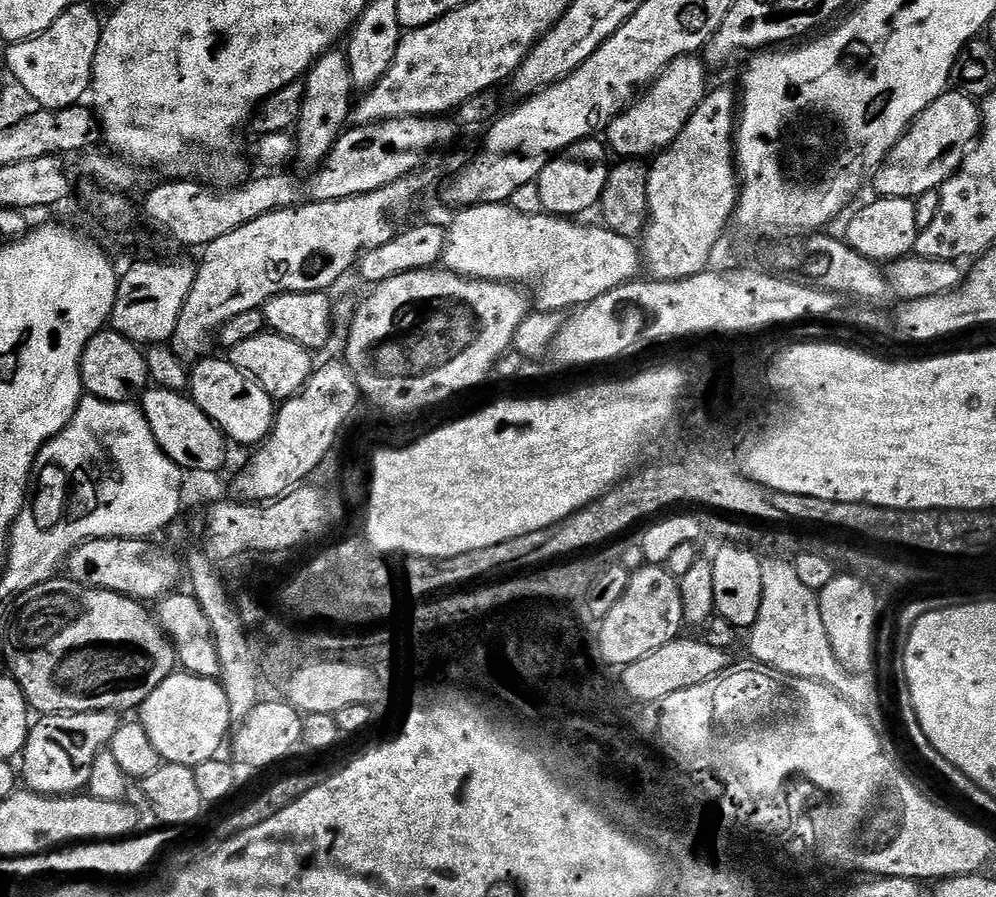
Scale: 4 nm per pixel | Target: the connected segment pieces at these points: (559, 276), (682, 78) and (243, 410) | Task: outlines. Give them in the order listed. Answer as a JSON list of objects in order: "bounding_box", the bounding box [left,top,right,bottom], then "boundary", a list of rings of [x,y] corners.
[{"bounding_box":[443,203,642,313],"boundary":[[[511,203],[473,204],[455,215],[452,225],[449,223],[446,228],[448,237],[444,243],[443,267],[472,280],[498,280],[501,284],[527,286],[534,297],[535,307],[541,312],[563,313],[564,308],[579,309],[594,302],[594,298],[602,298],[602,294],[637,279],[642,272],[642,252],[637,241],[614,234],[603,226],[591,228],[588,224],[580,224],[584,222],[551,214],[522,214],[514,210]]]},{"bounding_box":[606,54,710,158],"boundary":[[[696,54],[683,56],[670,64],[635,103],[613,118],[606,129],[607,147],[620,158],[651,157],[669,148],[710,91],[707,70],[705,61]]]},{"bounding_box":[190,358,274,445],"boundary":[[[227,358],[208,359],[201,359],[191,369],[190,398],[220,427],[229,441],[259,445],[271,432],[274,423],[272,397],[262,390],[262,386],[258,386],[256,380],[250,379],[245,372],[239,372]]]}]

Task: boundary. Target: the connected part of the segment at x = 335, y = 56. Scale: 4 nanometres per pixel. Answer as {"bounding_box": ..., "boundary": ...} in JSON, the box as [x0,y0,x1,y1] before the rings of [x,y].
{"bounding_box":[294,50,354,170],"boundary":[[[340,50],[325,52],[308,69],[306,79],[302,84],[300,119],[294,125],[295,133],[298,132],[296,133],[295,163],[300,163],[304,168],[312,168],[308,170],[319,169],[325,158],[332,153],[336,139],[339,138],[341,132],[345,131],[353,107],[354,89],[347,55]]]}

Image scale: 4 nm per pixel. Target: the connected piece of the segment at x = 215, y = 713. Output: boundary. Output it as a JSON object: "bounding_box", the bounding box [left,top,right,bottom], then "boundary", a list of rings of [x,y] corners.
{"bounding_box":[138,671,234,768],"boundary":[[[173,671],[154,691],[140,703],[138,723],[146,730],[150,742],[154,742],[154,750],[158,750],[161,761],[165,764],[181,764],[187,768],[196,768],[202,762],[217,759],[221,755],[220,747],[225,747],[234,717],[224,688],[219,679],[211,676],[195,676],[192,672]]]}

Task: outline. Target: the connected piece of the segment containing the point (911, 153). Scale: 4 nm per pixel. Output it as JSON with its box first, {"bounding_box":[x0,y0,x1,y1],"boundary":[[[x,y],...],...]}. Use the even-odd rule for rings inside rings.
{"bounding_box":[871,90,980,198],"boundary":[[[949,90],[943,92],[929,108],[908,128],[908,132],[900,139],[894,151],[888,153],[888,158],[884,165],[876,171],[872,177],[871,187],[876,187],[875,195],[883,198],[893,196],[894,198],[921,198],[927,192],[935,193],[943,186],[951,176],[956,175],[960,170],[960,164],[963,162],[970,145],[980,135],[980,104],[973,97],[969,96],[963,90]]]}

